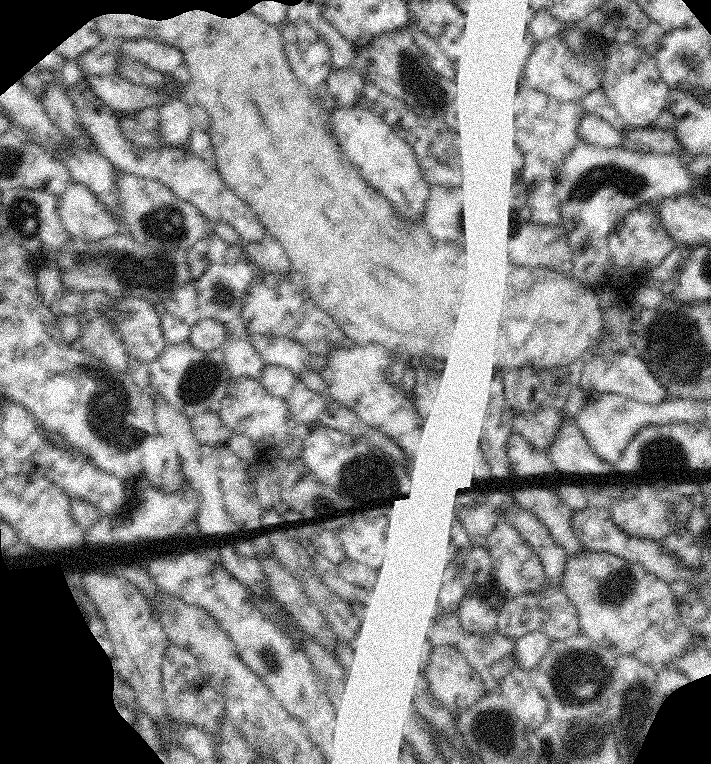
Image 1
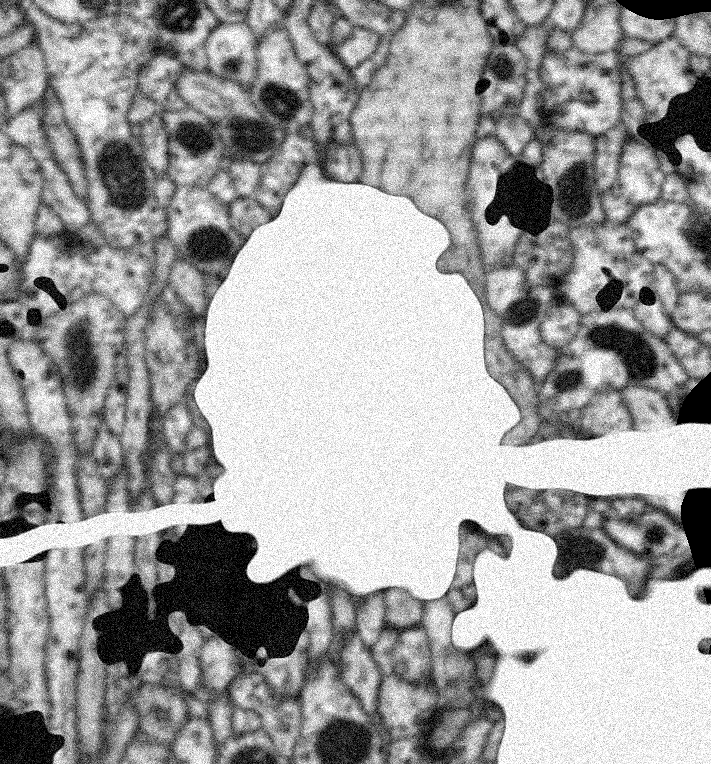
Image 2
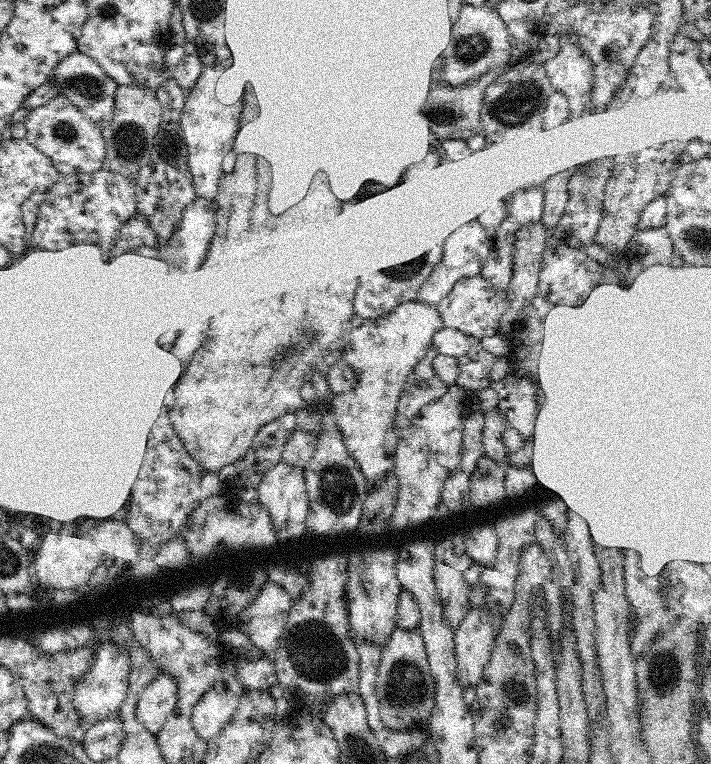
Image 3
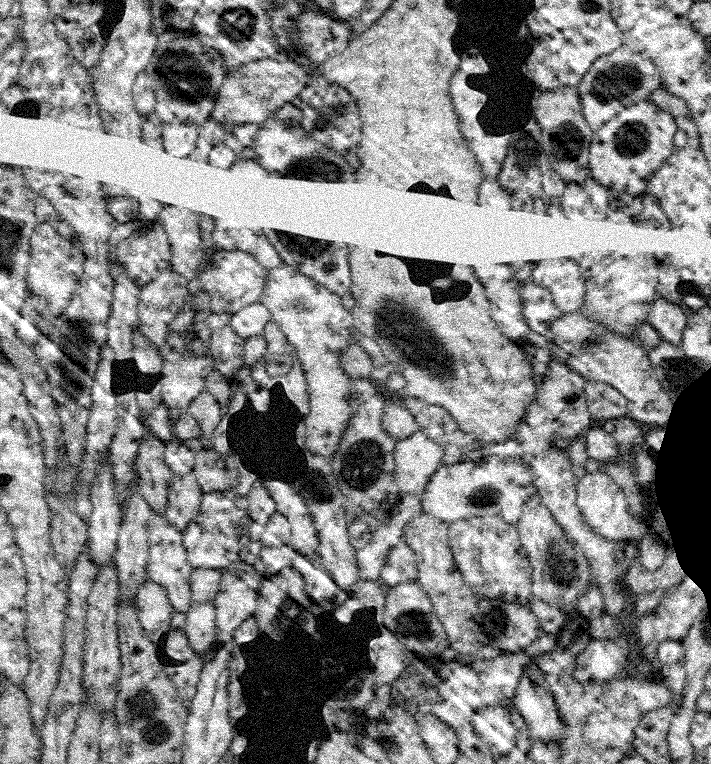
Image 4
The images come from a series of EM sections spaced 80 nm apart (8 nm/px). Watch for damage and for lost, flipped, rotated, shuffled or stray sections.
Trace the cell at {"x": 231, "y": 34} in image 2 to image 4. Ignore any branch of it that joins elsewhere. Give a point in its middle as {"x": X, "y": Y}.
{"x": 230, "y": 19}

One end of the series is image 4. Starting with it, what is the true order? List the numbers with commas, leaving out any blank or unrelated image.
4, 3, 2, 1

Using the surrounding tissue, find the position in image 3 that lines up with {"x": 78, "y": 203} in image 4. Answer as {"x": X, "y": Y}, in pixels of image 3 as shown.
{"x": 623, "y": 212}

